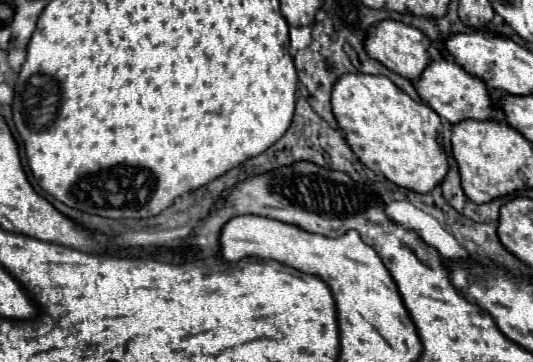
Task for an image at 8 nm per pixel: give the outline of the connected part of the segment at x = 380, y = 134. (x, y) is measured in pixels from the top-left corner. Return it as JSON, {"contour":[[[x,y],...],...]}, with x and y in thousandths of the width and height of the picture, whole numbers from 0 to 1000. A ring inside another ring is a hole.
{"contour":[[[679,202],[642,207],[642,218],[634,218],[634,229],[623,246],[623,301],[642,367],[649,373],[657,412],[702,478],[717,478],[728,500],[780,533],[811,528],[837,489],[844,456],[841,428],[833,423],[822,390],[822,367],[829,351],[826,318],[811,296],[799,296],[799,285],[777,279],[720,207],[679,207]]]}

